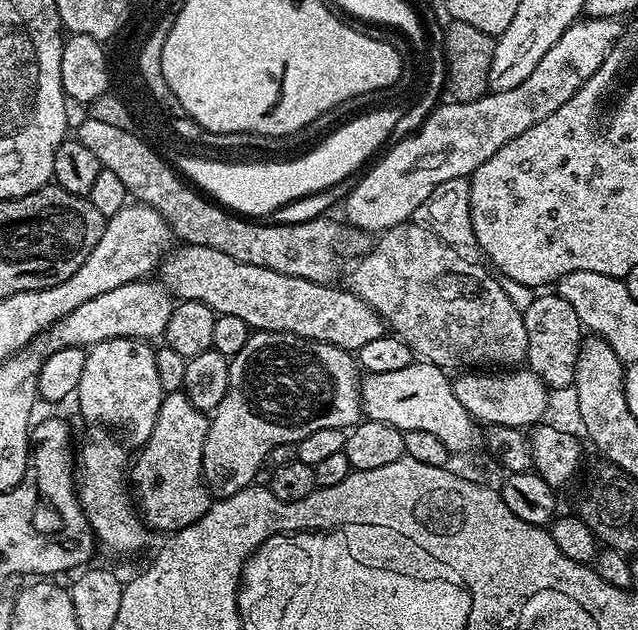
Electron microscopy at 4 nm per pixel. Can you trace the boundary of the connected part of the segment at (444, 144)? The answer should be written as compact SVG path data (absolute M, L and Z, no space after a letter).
M587 16L585 19L577 19L562 35L562 39L558 39L558 43L554 43L554 47L550 47L550 51L542 55L538 67L534 67L534 71L530 71L530 75L526 75L526 79L522 79L518 87L510 87L510 91L501 93L488 91L474 102L452 101L447 103L448 105L437 104L416 132L401 141L392 141L383 150L384 158L356 186L351 186L342 205L345 215L348 216L347 224L353 230L365 229L366 232L372 233L371 235L379 235L385 229L393 229L395 225L403 225L409 219L415 218L412 216L415 213L417 216L423 210L426 199L430 199L438 183L446 183L446 179L459 177L471 178L473 171L482 163L486 163L490 155L494 155L503 145L510 143L510 139L522 135L522 131L534 127L534 123L554 115L554 111L558 111L558 107L562 107L566 99L570 99L580 90L582 83L586 83L590 75L594 75L594 71L602 67L602 59L606 59L606 55L620 38L620 24L621 22L614 17Z

